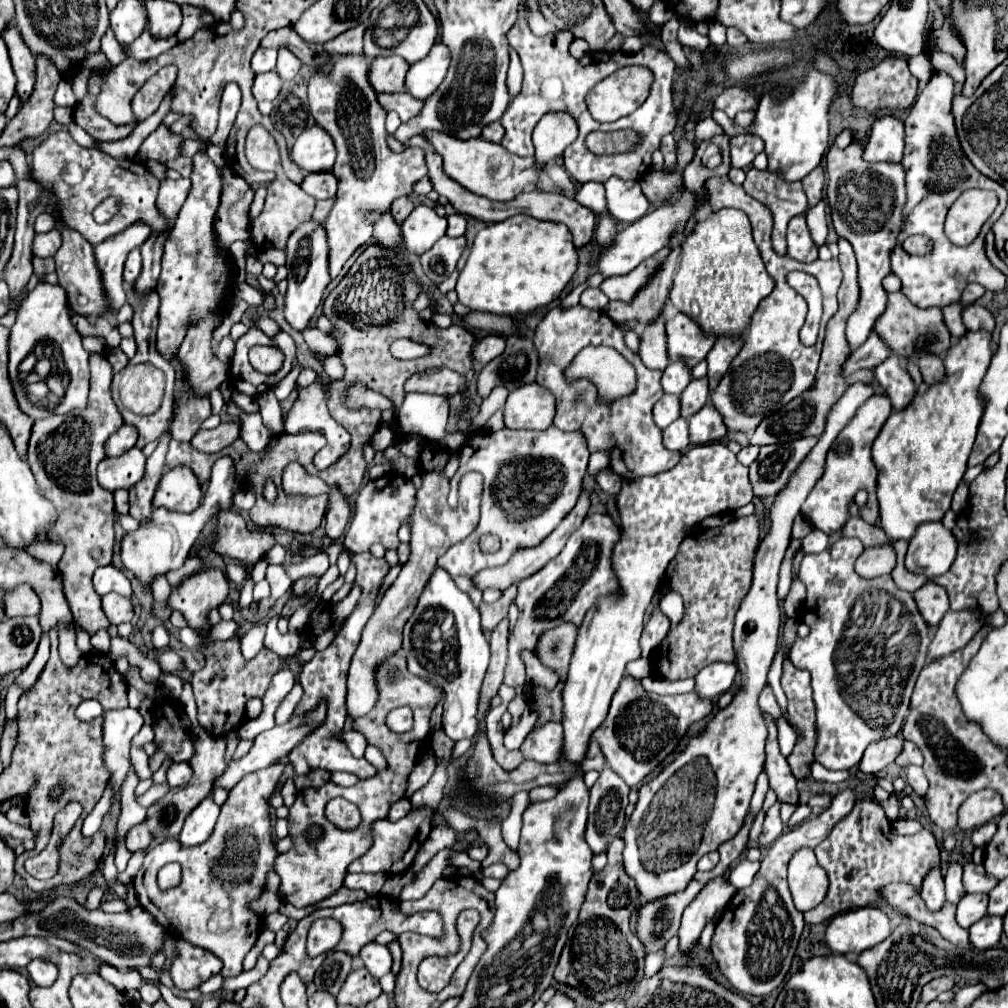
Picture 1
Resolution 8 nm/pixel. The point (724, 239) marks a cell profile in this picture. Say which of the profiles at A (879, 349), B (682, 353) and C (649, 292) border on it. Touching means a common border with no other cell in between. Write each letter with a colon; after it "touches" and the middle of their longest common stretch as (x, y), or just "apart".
A: apart
B: touches (698, 325)
C: touches (672, 286)

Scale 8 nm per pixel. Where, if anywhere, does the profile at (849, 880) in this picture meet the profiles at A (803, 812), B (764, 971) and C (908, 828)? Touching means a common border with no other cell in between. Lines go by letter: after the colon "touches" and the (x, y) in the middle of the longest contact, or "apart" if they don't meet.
A: apart
B: touches (835, 824)
C: touches (903, 835)

